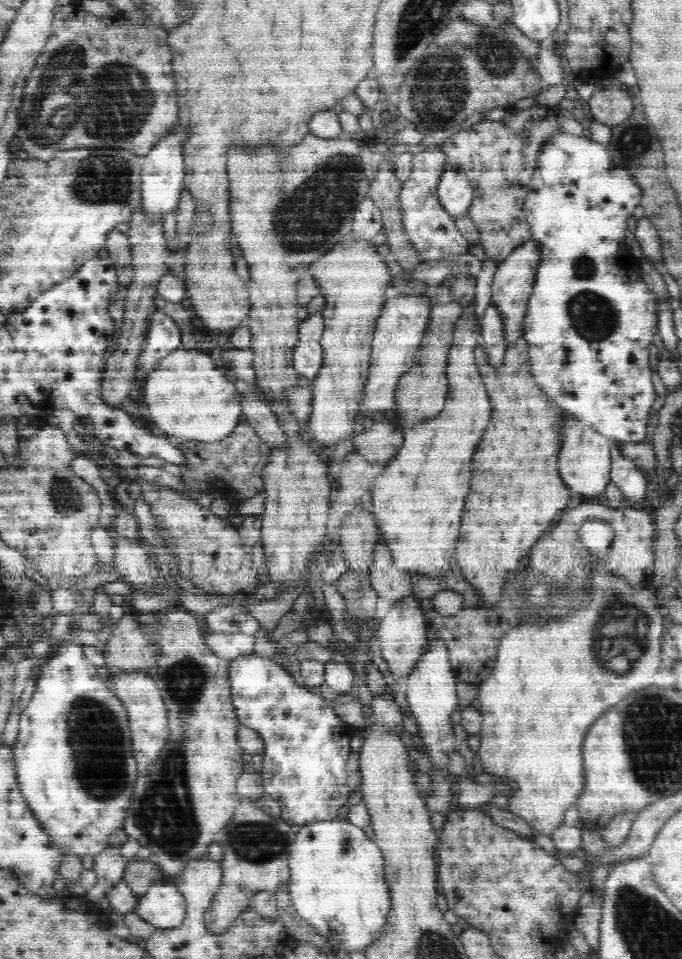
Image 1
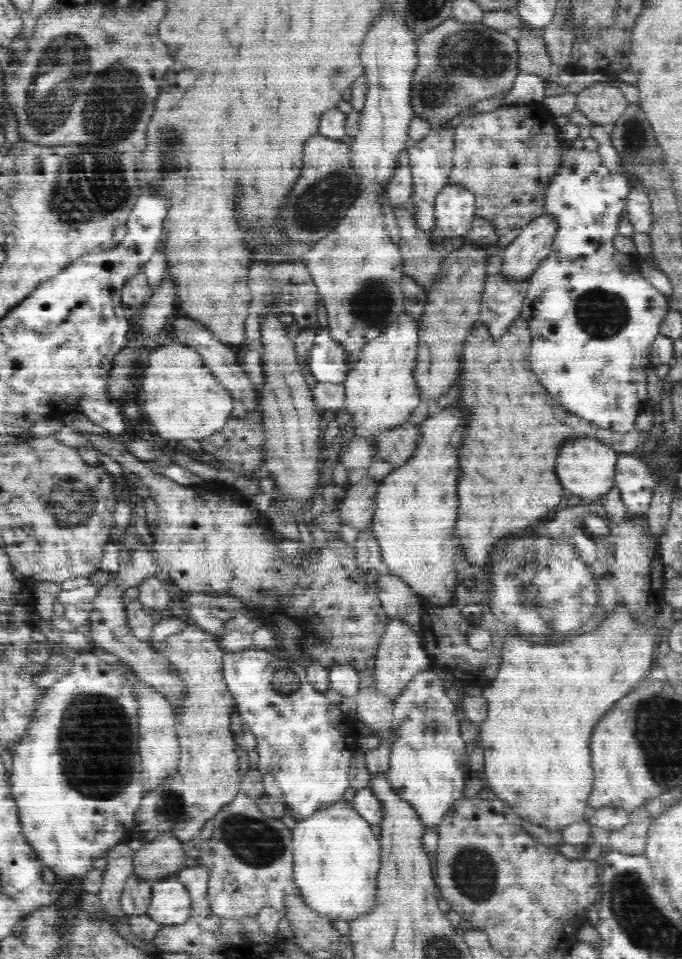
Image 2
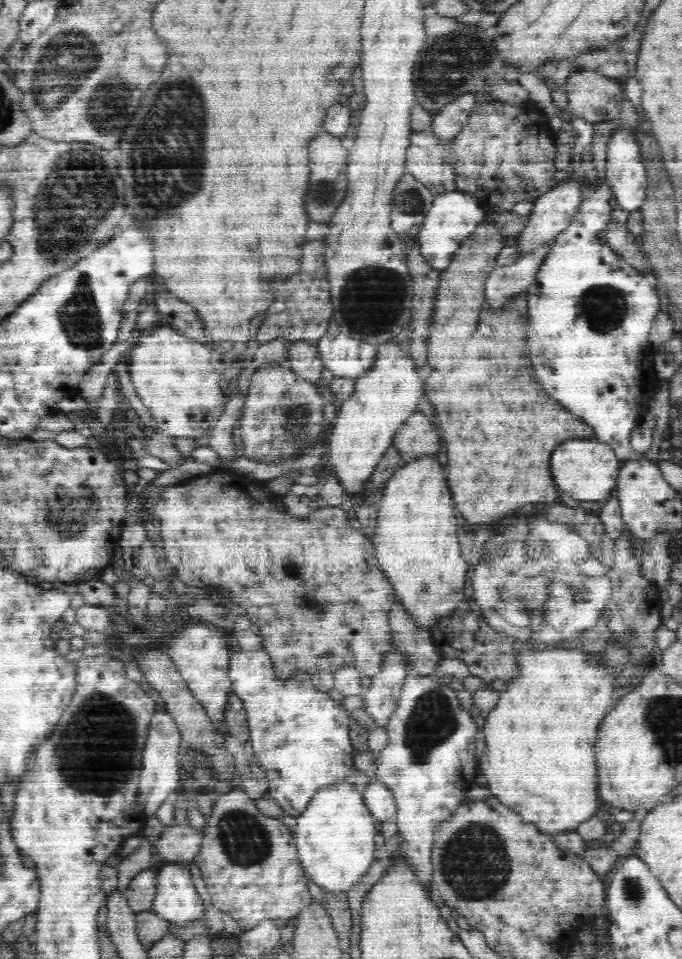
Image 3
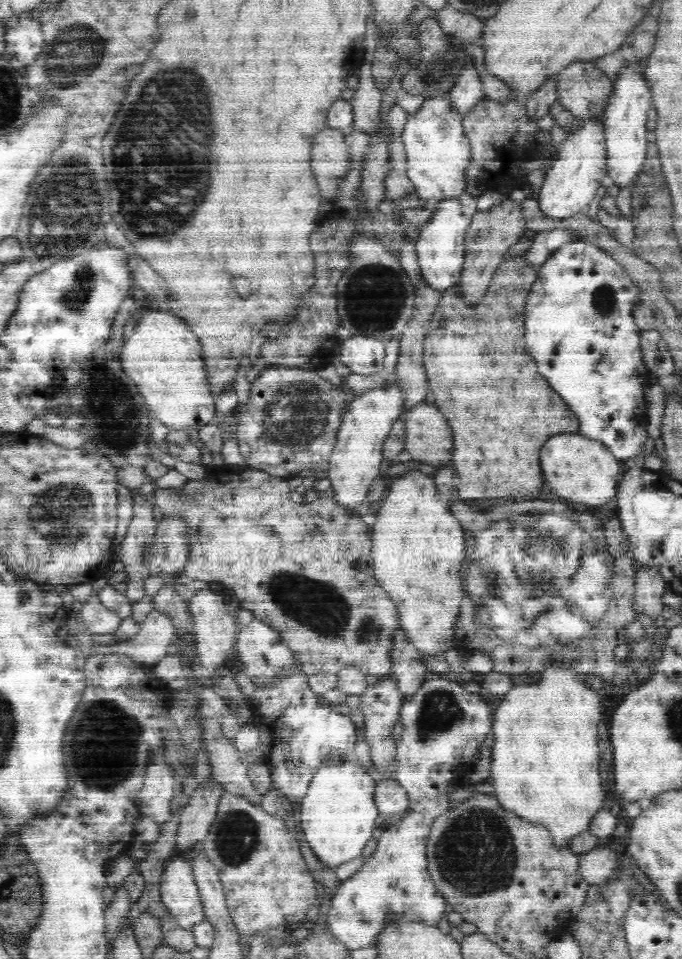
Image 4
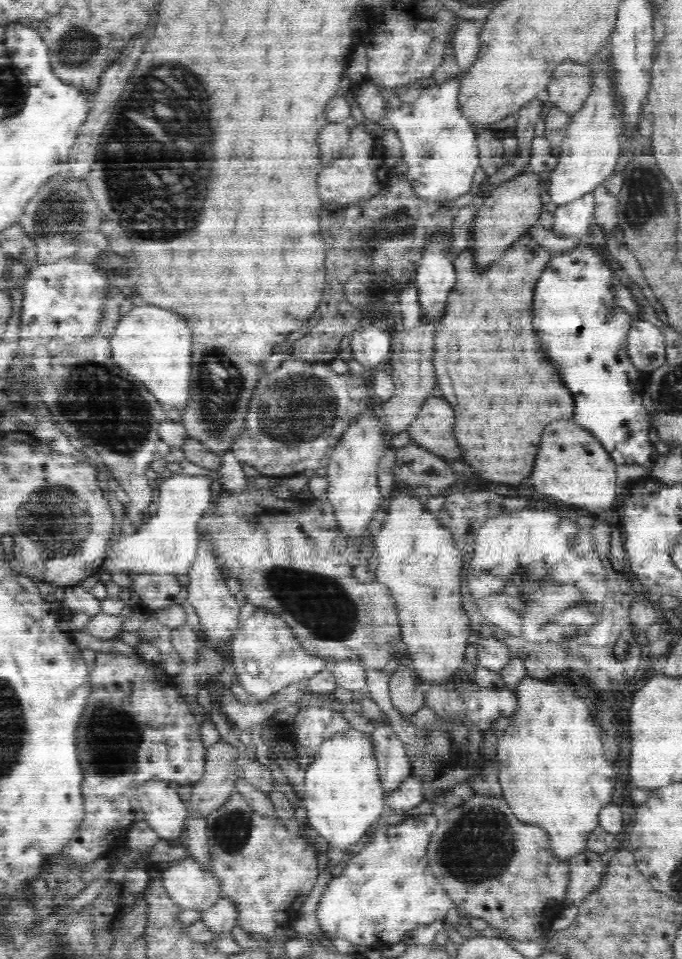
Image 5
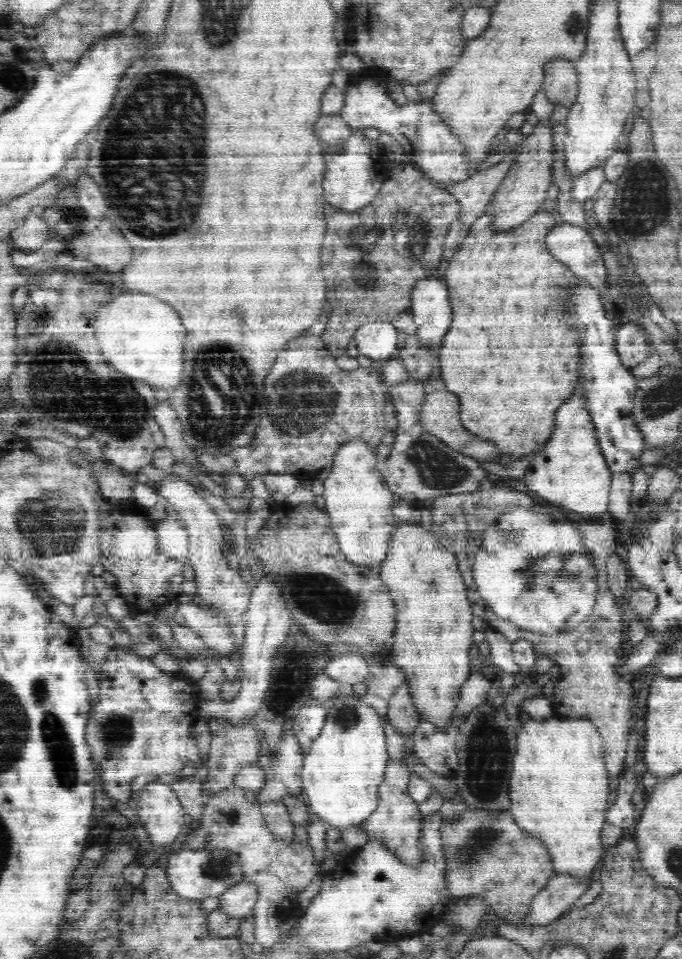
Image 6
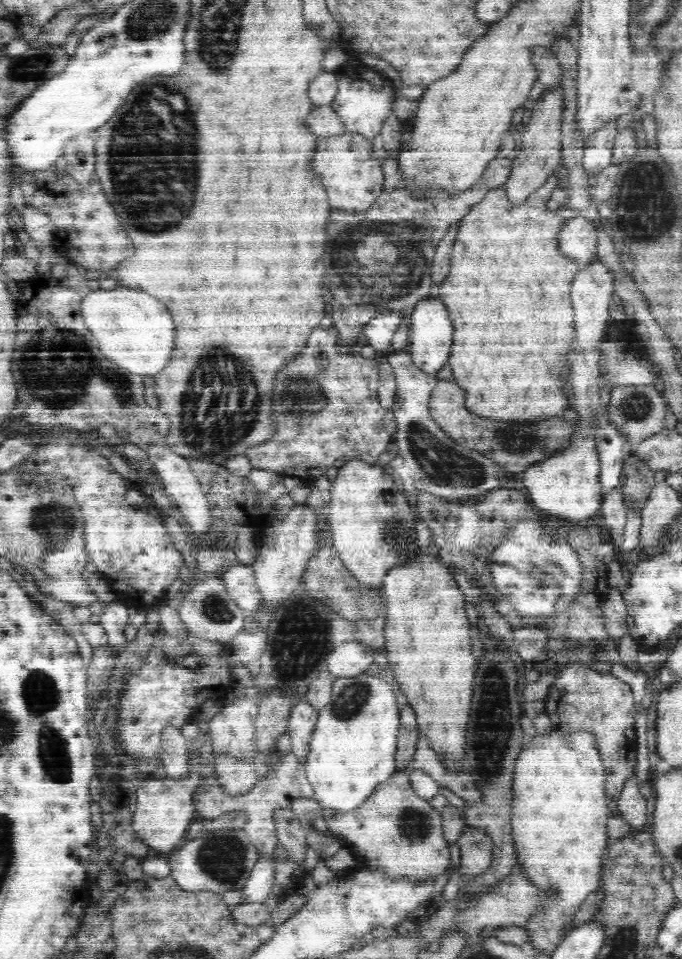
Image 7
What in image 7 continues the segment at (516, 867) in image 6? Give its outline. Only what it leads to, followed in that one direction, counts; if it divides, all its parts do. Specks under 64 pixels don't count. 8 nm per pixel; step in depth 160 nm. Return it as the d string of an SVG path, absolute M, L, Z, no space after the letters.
M468 828L465 833L459 838L457 842L461 849L461 868L458 873L462 871L475 873L476 876L482 874L490 866L493 855L493 842L492 839L484 834L484 831Z

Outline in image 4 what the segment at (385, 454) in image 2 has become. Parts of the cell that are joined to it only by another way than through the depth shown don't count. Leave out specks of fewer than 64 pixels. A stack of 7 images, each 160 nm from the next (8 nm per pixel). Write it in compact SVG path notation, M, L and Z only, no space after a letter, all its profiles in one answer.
M420 403L408 414L405 450L412 459L439 468L452 461L452 430L439 405Z

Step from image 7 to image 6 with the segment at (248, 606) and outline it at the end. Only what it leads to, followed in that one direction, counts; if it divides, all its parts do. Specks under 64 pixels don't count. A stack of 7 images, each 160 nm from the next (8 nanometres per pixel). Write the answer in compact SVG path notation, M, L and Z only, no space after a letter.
M168 470L168 476L162 478L155 488L160 499L167 504L169 511L176 515L188 533L188 561L195 569L196 597L211 602L220 610L225 610L229 614L230 622L236 626L246 615L252 593L251 583L242 578L240 571L230 568L227 564L220 533L222 521L212 510L209 502L200 496L196 486L170 471L173 470Z

